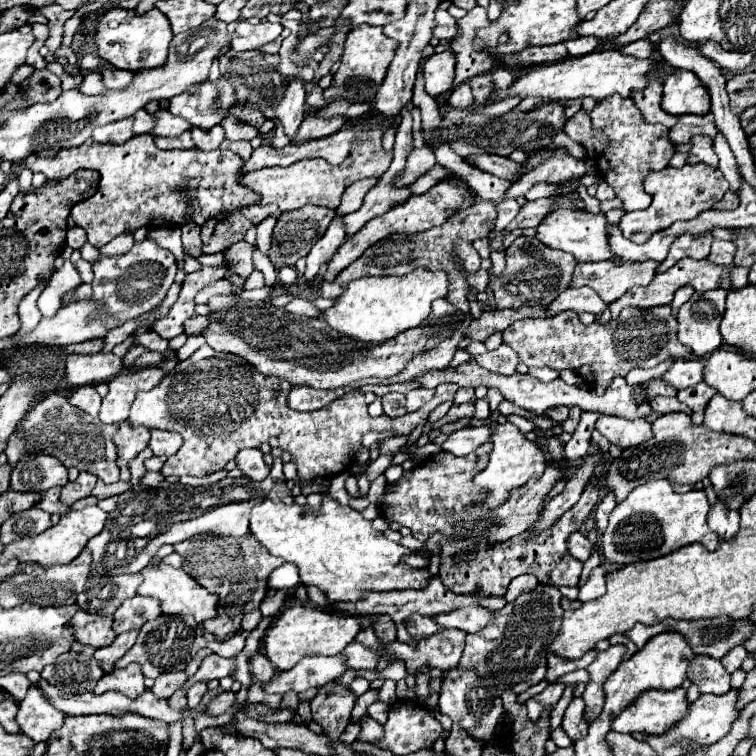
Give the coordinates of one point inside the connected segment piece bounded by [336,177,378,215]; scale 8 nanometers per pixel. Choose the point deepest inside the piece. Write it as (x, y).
(353, 198)

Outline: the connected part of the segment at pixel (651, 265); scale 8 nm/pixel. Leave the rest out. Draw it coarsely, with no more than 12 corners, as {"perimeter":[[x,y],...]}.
{"perimeter":[[656,261],[578,263],[570,287],[606,303],[648,285]]}

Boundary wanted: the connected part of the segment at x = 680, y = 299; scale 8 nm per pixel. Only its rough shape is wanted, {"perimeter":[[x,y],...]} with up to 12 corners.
{"perimeter":[[682,287],[676,291],[670,303],[672,315],[678,315],[680,305],[694,293],[692,287]]}

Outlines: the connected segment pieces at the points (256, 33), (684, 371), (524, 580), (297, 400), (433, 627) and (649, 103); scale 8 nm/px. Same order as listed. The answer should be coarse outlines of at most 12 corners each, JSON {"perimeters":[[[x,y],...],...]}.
{"perimeters":[[[240,23],[234,51],[260,49],[282,33],[280,23]],[[674,361],[662,381],[686,389],[702,381],[704,361]],[[520,575],[510,583],[504,599],[510,601],[536,587],[534,575]],[[294,387],[288,405],[298,411],[326,407],[342,389]],[[410,615],[406,631],[416,643],[444,629],[434,615]],[[654,69],[632,97],[644,121],[672,127],[676,117],[660,107],[662,83]]]}

